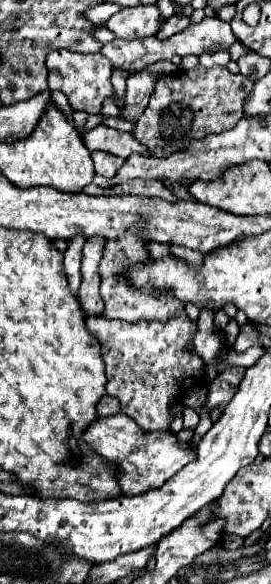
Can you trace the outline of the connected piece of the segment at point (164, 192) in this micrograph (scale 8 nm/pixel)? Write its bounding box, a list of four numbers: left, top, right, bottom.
[83,178,177,203]

